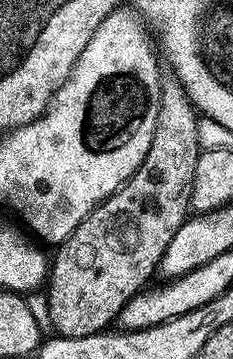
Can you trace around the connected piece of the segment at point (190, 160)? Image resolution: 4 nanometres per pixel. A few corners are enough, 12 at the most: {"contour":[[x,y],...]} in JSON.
{"contour":[[159,71],[141,166],[60,243],[58,336],[106,331],[189,214],[199,114]]}

